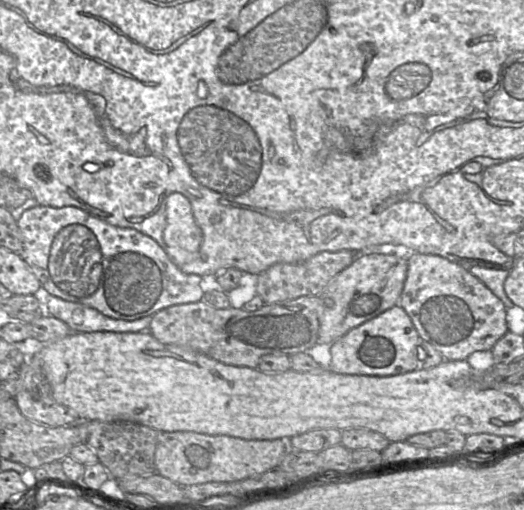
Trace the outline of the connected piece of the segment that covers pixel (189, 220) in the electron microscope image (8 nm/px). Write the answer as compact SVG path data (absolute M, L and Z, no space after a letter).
M181 193L170 194L165 201L166 224L164 242L171 248L196 253L203 241L189 201Z

